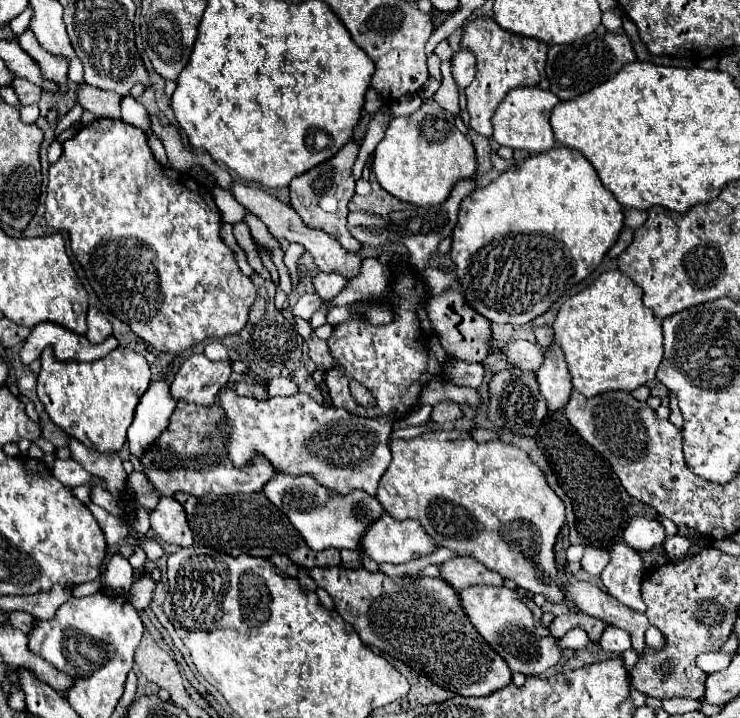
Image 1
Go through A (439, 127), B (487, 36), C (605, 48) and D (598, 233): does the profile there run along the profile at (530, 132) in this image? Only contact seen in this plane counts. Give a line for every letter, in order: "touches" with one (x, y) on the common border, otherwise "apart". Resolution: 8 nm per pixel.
A: apart
B: touches (501, 101)
C: touches (555, 94)
D: touches (544, 151)

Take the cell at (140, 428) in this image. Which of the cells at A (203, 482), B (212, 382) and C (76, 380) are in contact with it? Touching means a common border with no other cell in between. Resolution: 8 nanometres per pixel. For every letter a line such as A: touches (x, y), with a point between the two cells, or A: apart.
A: touches (163, 432)
B: touches (171, 394)
C: touches (134, 410)

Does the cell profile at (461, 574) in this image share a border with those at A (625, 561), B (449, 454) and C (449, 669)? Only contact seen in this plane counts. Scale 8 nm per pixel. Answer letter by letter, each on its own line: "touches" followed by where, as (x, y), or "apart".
A: apart
B: touches (483, 564)
C: touches (448, 583)

